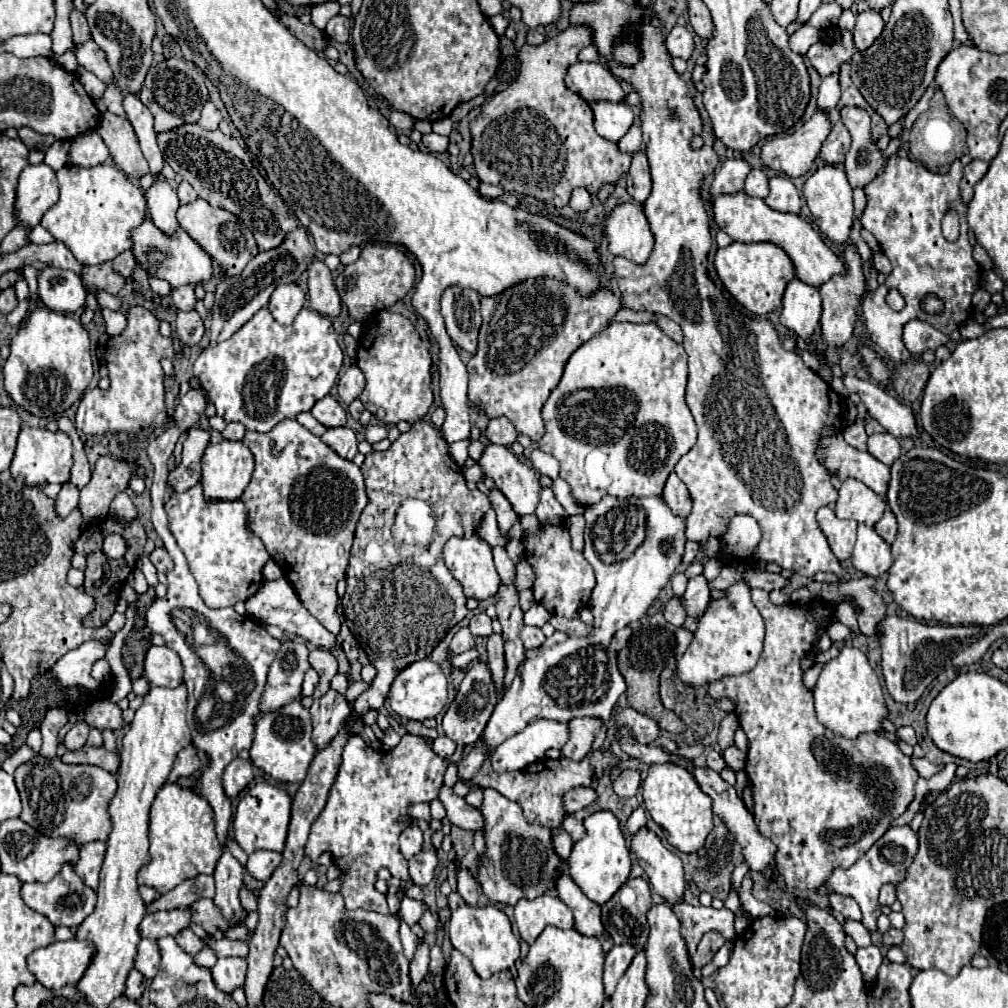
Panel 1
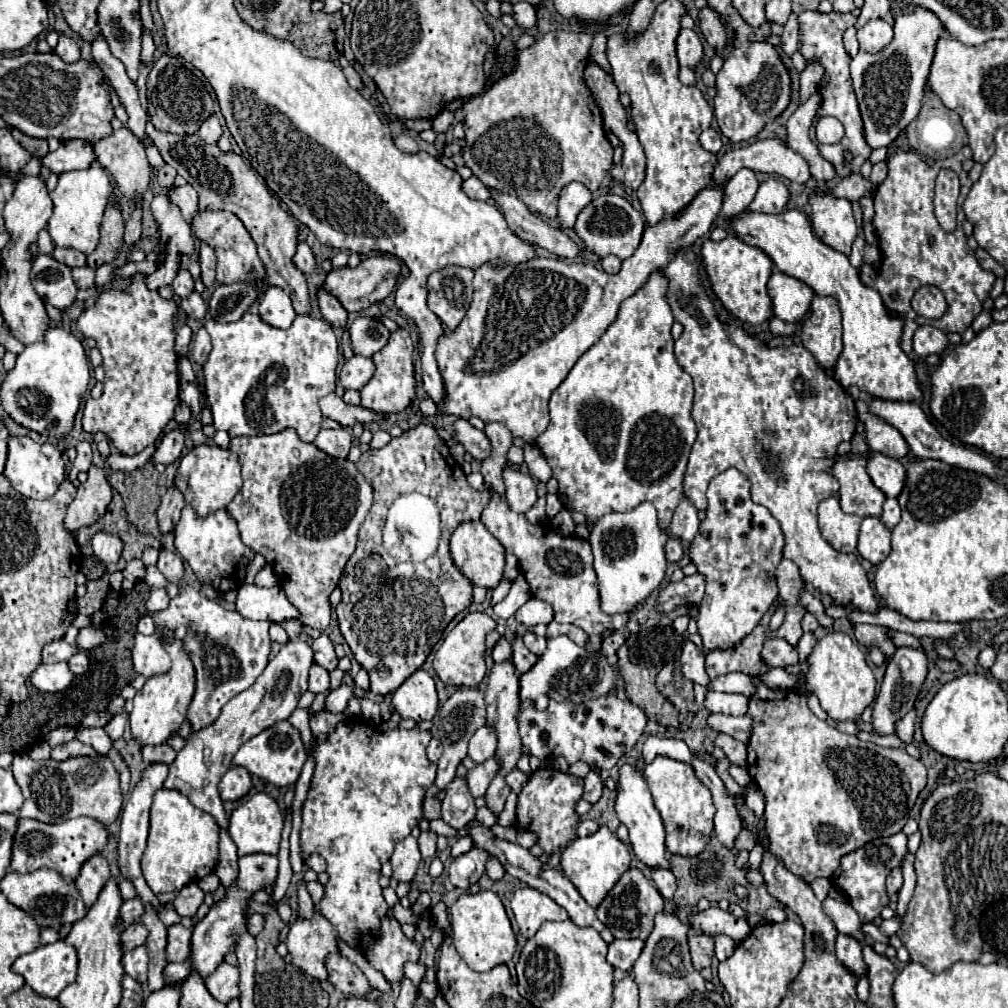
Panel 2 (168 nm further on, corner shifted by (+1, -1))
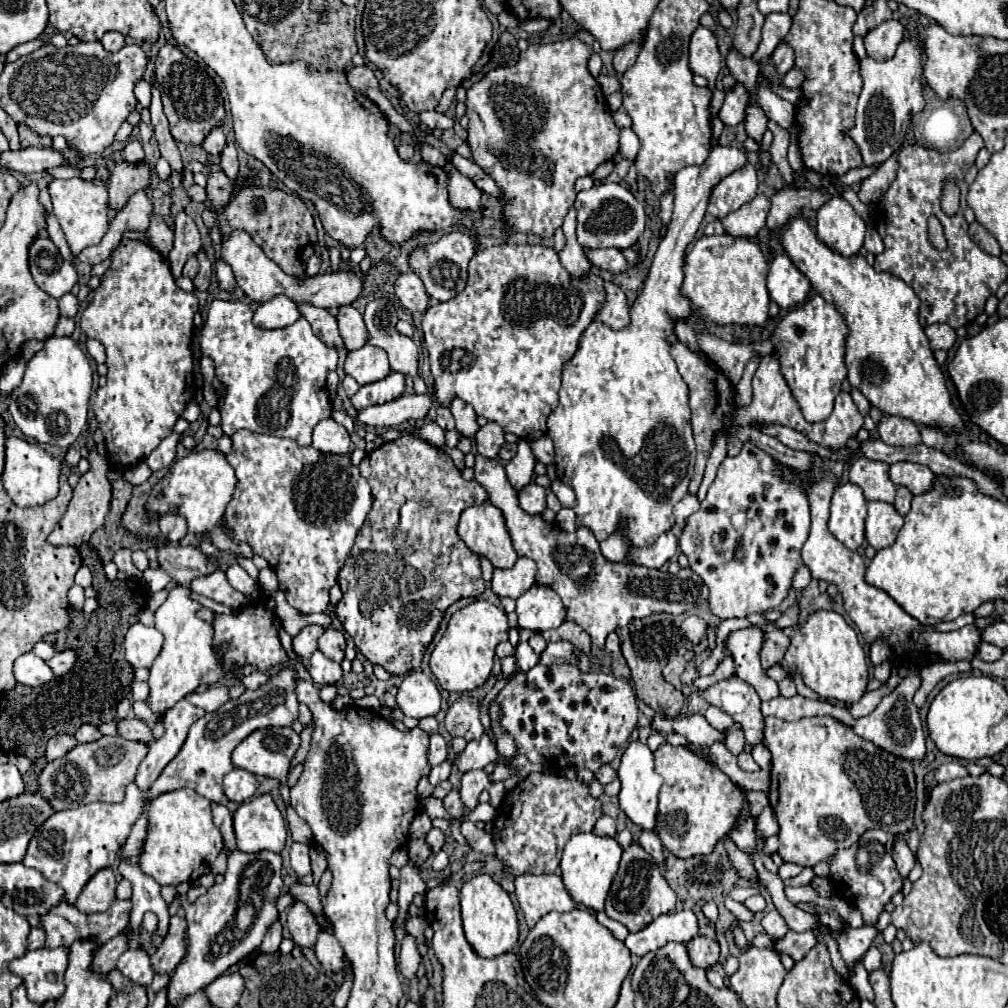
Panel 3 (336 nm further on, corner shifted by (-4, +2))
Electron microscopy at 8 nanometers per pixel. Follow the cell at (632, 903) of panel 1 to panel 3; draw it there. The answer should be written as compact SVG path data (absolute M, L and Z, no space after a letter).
M632 842L622 854L620 868L614 876L604 912L612 920L618 920L620 924L624 924L630 932L638 932L646 928L652 920L656 920L660 914L672 912L674 904L676 904L676 894L668 886L660 866L652 860L652 856L648 856L648 852L644 852L644 848L640 848L640 844Z

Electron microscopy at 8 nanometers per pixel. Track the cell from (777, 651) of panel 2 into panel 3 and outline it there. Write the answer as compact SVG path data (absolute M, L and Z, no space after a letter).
M762 614L746 616L746 620L750 620L752 624L758 624L766 634L766 644L760 650L760 660L762 660L764 670L778 664L778 660L784 656L784 652L786 652L786 648L790 644L790 638L780 628L776 628L774 624L766 624Z

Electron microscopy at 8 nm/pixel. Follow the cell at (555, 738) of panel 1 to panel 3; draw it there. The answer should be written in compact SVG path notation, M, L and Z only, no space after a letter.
M470 770L462 776L460 800L464 804L464 816L476 808L480 792L486 790L488 786L490 786L490 782L488 782L488 774L484 770Z

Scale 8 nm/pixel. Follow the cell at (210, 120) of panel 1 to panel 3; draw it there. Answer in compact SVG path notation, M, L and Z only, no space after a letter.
M214 128L214 130L206 136L202 148L204 148L206 154L210 154L210 156L218 156L218 154L224 150L224 144L226 144L226 136L224 136L222 128Z

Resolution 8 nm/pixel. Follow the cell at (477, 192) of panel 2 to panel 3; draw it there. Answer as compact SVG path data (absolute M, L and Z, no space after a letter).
M450 162L444 164L444 170L448 174L448 198L450 198L452 208L478 210L482 192L474 186L474 182L470 178L462 176Z

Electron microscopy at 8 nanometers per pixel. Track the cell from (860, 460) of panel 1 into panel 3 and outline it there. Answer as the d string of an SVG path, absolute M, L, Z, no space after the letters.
M896 462L890 468L890 478L898 486L906 486L914 496L928 492L932 488L934 472L924 464L914 462Z

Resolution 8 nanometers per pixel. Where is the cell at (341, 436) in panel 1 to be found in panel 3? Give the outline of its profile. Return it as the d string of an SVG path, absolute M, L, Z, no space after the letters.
M332 418L320 420L312 432L312 446L324 454L348 454L350 436L346 428Z

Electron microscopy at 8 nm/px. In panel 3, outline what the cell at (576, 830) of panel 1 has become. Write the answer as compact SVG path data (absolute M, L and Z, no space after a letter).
M602 816L598 822L596 822L596 826L594 826L594 832L598 834L598 836L616 836L616 822L610 818L610 816Z

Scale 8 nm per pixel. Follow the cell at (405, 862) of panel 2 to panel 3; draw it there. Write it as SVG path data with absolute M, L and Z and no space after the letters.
M408 862L402 868L402 876L400 876L400 886L398 886L398 916L392 922L394 928L398 928L406 918L408 918L408 906L412 904L414 894L424 894L428 888L424 884L424 880L418 876L418 866L414 866L412 862Z

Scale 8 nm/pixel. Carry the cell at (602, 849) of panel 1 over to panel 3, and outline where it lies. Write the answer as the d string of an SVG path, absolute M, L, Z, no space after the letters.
M584 832L576 834L568 840L562 852L562 862L560 862L560 876L562 882L572 896L576 904L582 904L586 908L592 908L596 912L604 910L604 902L610 890L610 884L614 880L614 874L618 870L622 856L622 848L614 838L608 836L596 836L594 832Z

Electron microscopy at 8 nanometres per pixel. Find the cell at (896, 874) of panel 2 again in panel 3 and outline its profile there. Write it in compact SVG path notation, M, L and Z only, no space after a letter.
M896 836L896 840L894 840L892 858L894 858L894 862L896 862L896 866L898 866L898 872L900 872L902 876L908 876L910 870L914 868L914 864L916 864L916 856L914 856L914 852L908 848L908 844L906 844L906 840L904 840L902 836Z

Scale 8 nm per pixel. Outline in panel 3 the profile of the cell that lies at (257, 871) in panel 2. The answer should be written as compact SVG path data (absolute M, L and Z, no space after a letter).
M234 850L228 856L224 880L220 884L210 886L208 892L196 900L196 904L192 902L186 906L190 950L170 978L168 1000L172 1004L180 1002L188 994L206 988L226 968L230 968L232 964L236 964L262 944L264 934L278 920L276 900L280 898L284 888L280 870L282 870L280 854L274 852L246 854Z

